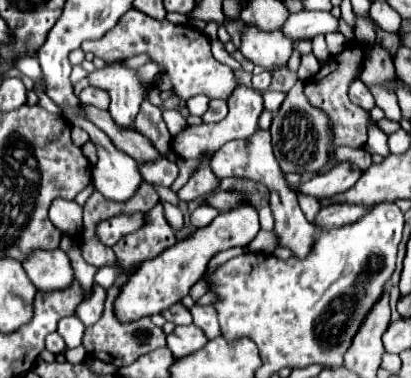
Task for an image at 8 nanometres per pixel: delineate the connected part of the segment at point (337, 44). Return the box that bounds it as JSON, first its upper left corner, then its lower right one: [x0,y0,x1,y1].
[325,31,347,53]

